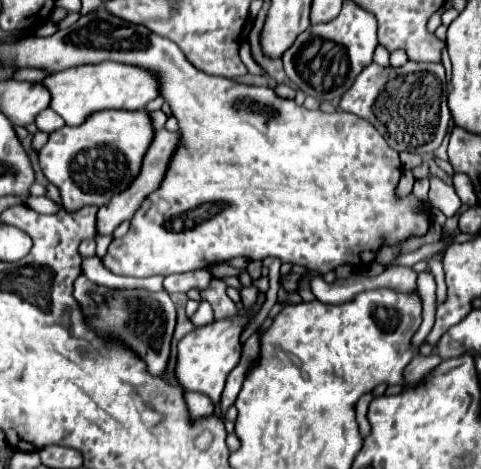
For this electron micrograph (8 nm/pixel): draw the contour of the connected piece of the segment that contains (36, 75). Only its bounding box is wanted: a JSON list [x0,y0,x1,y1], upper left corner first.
[13,68,47,82]

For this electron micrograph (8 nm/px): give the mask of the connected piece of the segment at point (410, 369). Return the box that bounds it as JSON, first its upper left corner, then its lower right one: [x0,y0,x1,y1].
[403,354,441,386]

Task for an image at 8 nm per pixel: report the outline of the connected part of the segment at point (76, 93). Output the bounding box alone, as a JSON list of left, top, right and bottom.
[43,62,157,126]

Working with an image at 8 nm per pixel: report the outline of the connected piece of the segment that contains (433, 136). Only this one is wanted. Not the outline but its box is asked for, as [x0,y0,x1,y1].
[339,62,451,154]

